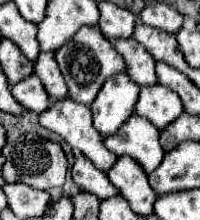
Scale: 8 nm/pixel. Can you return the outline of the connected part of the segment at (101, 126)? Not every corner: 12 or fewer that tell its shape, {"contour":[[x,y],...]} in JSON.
{"contour":[[130,76],[110,78],[90,106],[94,128],[116,134],[134,114],[140,88]]}

